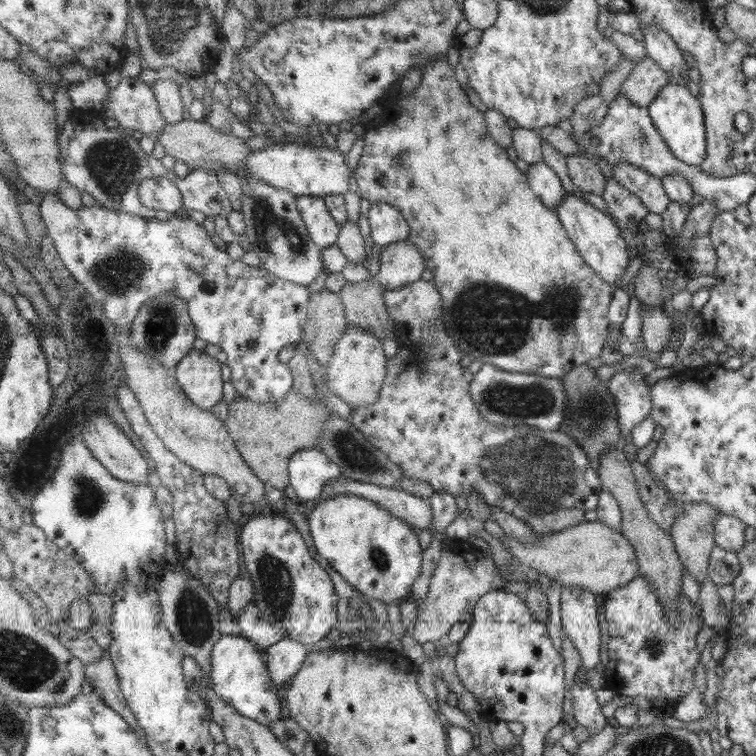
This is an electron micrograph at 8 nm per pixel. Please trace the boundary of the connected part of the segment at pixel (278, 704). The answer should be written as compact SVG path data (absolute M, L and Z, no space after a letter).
M223 635L212 652L212 685L214 691L243 714L265 726L271 726L282 718L283 702L280 691L268 671L261 652L249 639L238 635Z

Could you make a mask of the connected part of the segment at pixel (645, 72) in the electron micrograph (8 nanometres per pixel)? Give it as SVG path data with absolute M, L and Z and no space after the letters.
M649 57L636 62L619 85L618 93L639 107L647 107L662 86L667 84L663 72Z

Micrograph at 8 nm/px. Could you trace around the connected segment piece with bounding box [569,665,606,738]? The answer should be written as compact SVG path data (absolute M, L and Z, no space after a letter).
M578 666L576 670L569 696L573 699L571 702L571 716L579 726L583 726L589 734L589 738L593 734L597 734L603 726L606 726L606 718L601 715L601 703L597 701L593 689L584 679L586 672L583 666Z

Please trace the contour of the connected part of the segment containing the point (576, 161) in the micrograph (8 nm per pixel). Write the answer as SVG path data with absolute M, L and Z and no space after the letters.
M565 155L568 177L577 190L598 201L605 179L588 155Z

